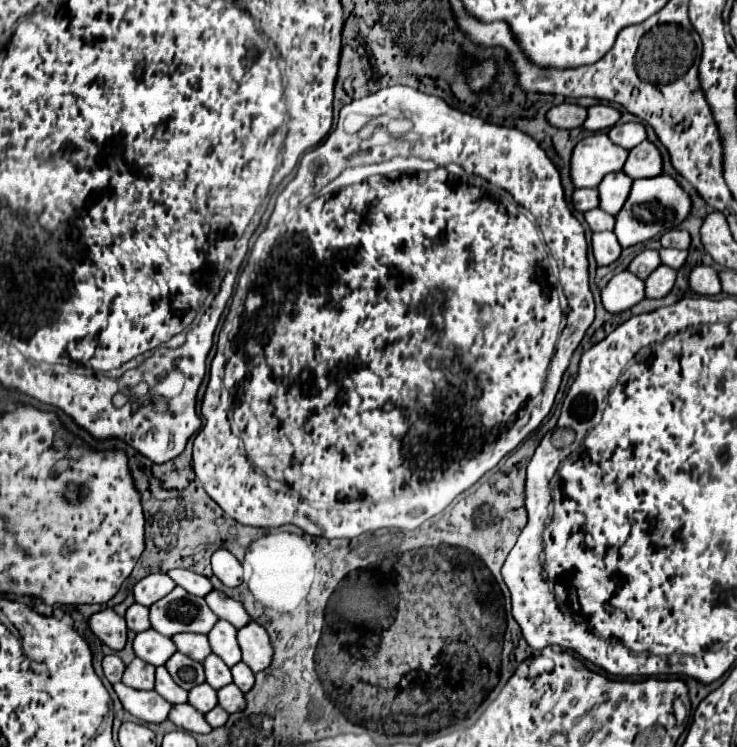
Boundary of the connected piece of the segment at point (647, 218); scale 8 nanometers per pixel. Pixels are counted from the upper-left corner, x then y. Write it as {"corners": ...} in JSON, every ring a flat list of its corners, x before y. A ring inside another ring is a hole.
{"corners":[[659,175,651,179,635,179,631,195,617,215,615,235,623,247,631,247,649,241,657,233,665,233,679,227,691,215,691,195,669,175]]}

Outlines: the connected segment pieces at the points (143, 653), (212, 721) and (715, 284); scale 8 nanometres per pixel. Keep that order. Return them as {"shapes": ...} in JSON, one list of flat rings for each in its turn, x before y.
{"shapes":[[[155,629,137,633,137,637,133,641,133,649,139,659,143,659,155,667,165,665,167,659,171,659,171,655,177,653,175,643,169,637,159,635]],[[217,705,213,711,209,711,209,713,205,715,205,719,207,719,207,723,209,723,213,729,217,729,217,727,223,727,223,725,227,723,229,713,227,713,223,707]],[[697,265,691,271,689,287,699,295,719,295,721,293,719,273,709,265]]]}

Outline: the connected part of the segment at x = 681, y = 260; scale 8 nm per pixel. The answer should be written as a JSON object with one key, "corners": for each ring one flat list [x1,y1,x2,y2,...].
{"corners":[[661,249,659,255,661,255,661,261,673,269,681,269,687,259,687,251,681,251,681,249]]}

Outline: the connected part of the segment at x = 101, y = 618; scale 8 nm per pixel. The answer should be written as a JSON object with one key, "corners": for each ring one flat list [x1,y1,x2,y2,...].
{"corners":[[105,609,95,613,89,619,91,631,113,651,121,651,127,643,127,625,125,619,119,617,113,609]]}

